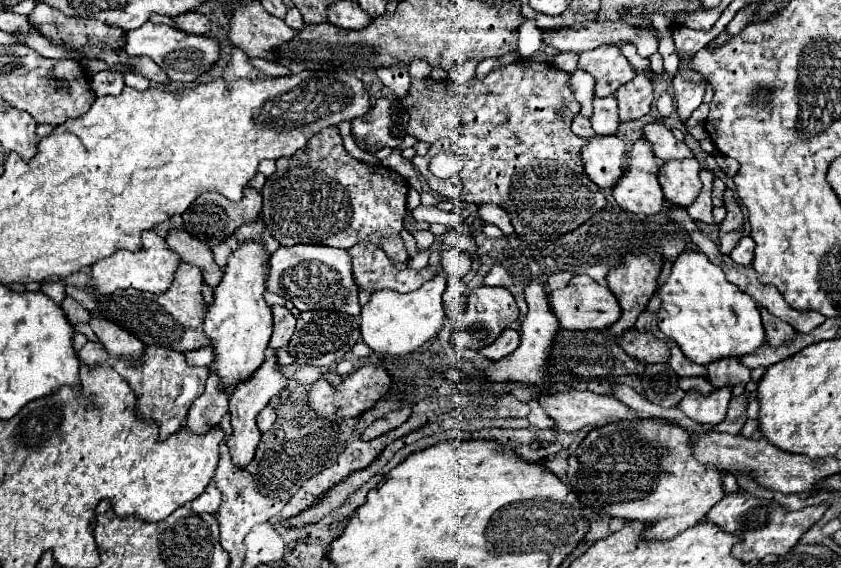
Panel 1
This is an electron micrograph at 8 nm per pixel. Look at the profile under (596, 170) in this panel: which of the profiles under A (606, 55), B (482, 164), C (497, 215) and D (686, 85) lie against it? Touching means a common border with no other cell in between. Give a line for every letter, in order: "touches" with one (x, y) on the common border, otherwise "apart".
A: apart
B: touches (586, 172)
C: apart
D: apart

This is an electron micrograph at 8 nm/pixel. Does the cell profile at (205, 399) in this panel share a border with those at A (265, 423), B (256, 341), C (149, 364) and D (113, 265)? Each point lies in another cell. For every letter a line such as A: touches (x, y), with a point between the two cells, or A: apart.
A: apart
B: touches (218, 383)
C: touches (194, 400)
D: apart

